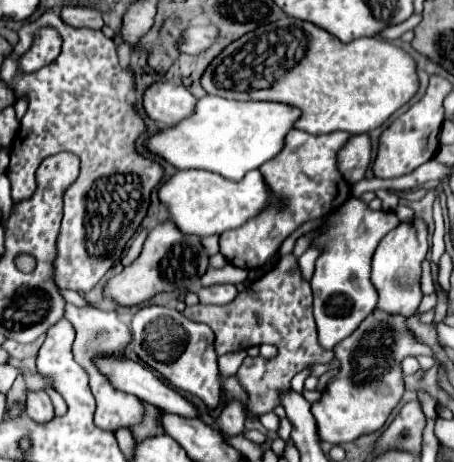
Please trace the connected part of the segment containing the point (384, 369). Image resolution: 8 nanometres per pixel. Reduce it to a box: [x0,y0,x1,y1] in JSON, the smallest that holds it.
[311,311,433,445]

